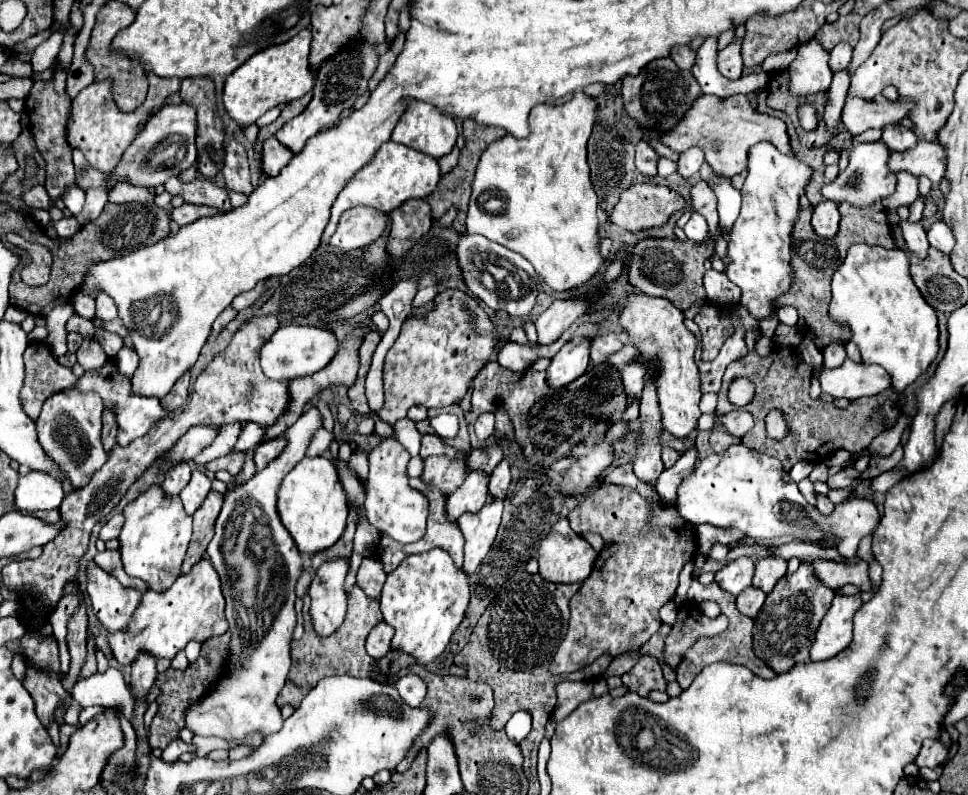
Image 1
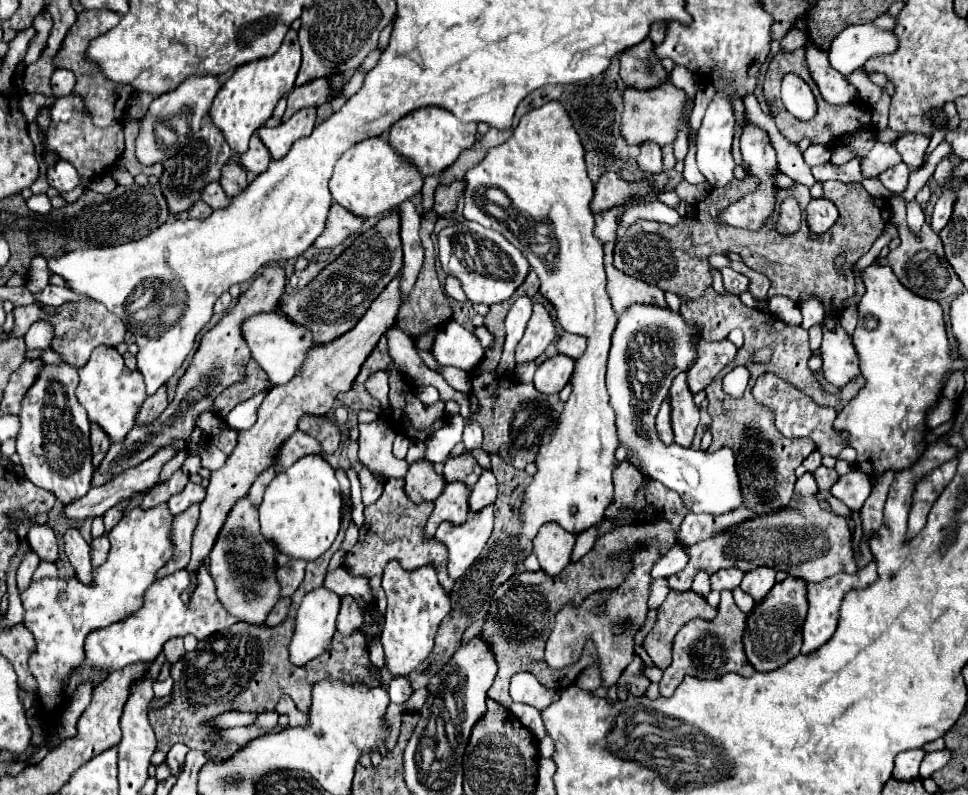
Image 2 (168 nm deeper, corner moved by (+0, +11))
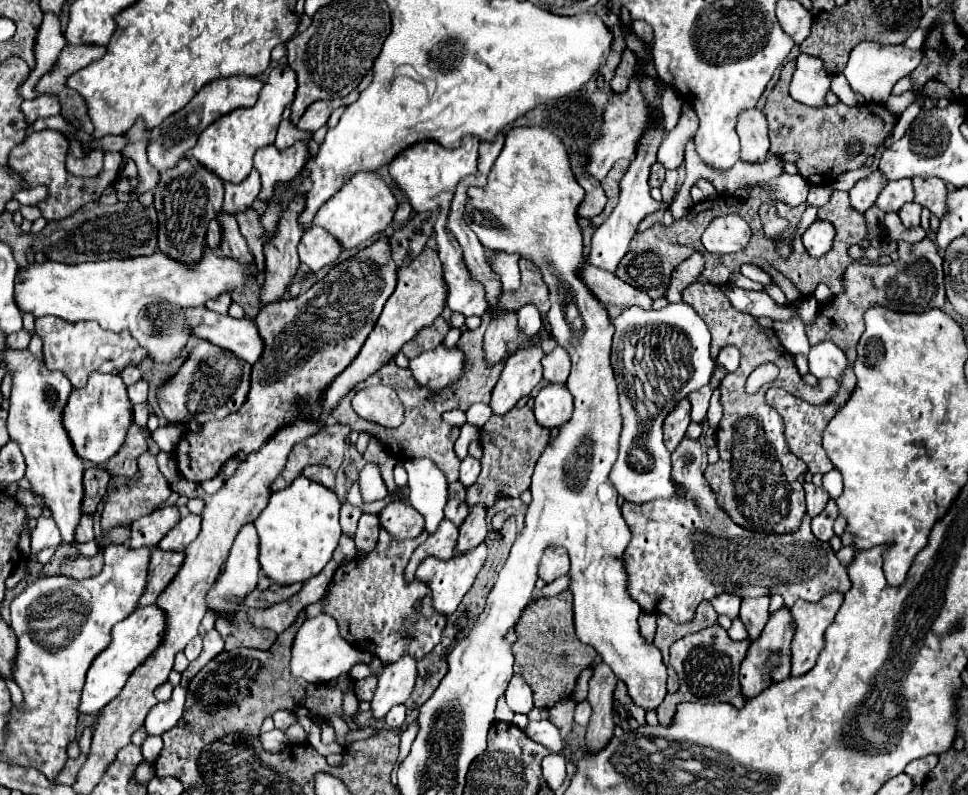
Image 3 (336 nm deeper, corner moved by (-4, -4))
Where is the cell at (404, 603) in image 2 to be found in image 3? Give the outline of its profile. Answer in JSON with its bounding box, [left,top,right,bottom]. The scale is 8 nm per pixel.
[370,655,416,719]

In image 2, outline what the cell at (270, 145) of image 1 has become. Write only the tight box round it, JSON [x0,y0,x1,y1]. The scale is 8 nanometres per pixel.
[240,134,272,174]

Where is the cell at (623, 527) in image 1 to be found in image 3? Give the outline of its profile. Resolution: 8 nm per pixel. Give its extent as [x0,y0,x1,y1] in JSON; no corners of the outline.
[586,663,618,753]

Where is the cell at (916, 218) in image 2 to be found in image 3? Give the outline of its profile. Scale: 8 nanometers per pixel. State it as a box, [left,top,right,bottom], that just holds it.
[898,203,922,227]

